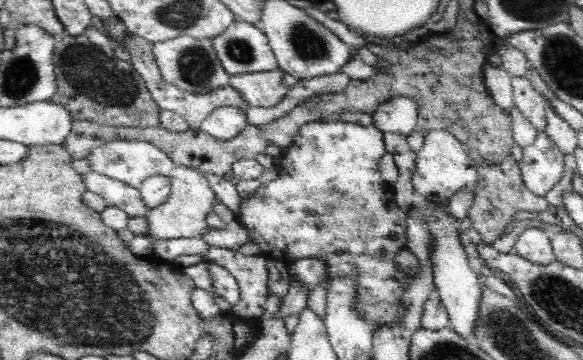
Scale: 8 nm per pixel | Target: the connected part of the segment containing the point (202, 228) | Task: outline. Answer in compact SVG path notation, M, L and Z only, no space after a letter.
M176 165L171 170L168 176L171 180L170 195L162 205L154 207L147 213L148 217L148 233L144 235L135 235L128 244L128 248L132 250L134 255L138 257L144 257L152 255L153 243L156 239L178 239L178 237L204 237L208 231L210 231L210 225L208 225L208 217L210 213L214 212L214 205L218 202L214 189L210 187L208 179L198 169L186 165Z

